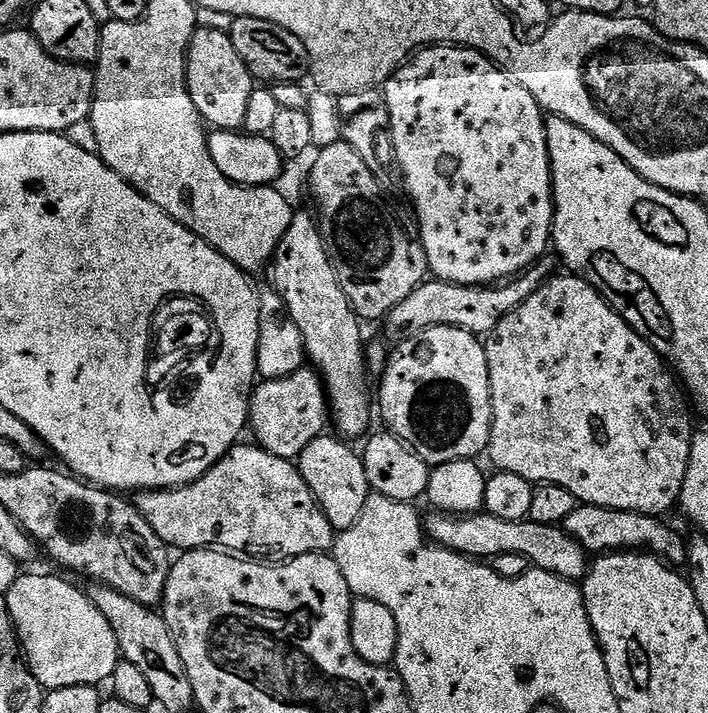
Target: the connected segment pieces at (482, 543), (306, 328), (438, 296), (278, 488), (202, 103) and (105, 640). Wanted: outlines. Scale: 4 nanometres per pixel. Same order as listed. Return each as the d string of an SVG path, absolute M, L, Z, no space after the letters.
M487 514L469 515L468 520L468 523L464 524L464 532L460 532L460 544L468 544L465 556L469 558L522 554L528 559L529 565L552 572L555 576L563 576L566 580L580 582L588 575L589 553L585 552L584 547L573 536L568 535L563 527L555 524L536 524L530 519L506 522L502 518Z
M297 211L293 215L290 230L278 242L270 273L276 283L275 291L284 299L298 330L302 330L304 351L323 383L331 423L336 423L341 437L363 437L369 431L372 416L374 420L374 404L368 401L368 368L364 365L364 336L360 333L362 321L338 282L317 217L309 212Z
M537 262L520 275L499 284L451 284L445 280L429 279L402 298L402 302L398 302L398 306L388 313L388 332L395 338L407 338L434 326L454 326L475 336L487 337L498 326L498 322L506 318L506 314L522 306L522 302L526 302L526 298L530 298L530 294L534 294L534 290L538 290L549 279L550 272L542 265Z
M249 442L237 443L202 478L180 488L144 490L135 497L138 511L150 522L154 534L172 550L189 548L219 548L233 554L252 554L255 548L273 548L277 557L291 558L310 554L327 553L334 543L334 529L320 504L314 498L310 486L302 478L299 467L293 461L283 460L266 449Z
M200 28L193 34L192 41L186 44L186 75L188 93L205 125L216 130L243 129L254 77L225 29Z
M21 574L10 586L6 599L24 659L41 688L100 686L103 680L111 681L122 659L115 632L89 597L70 581L56 576Z

